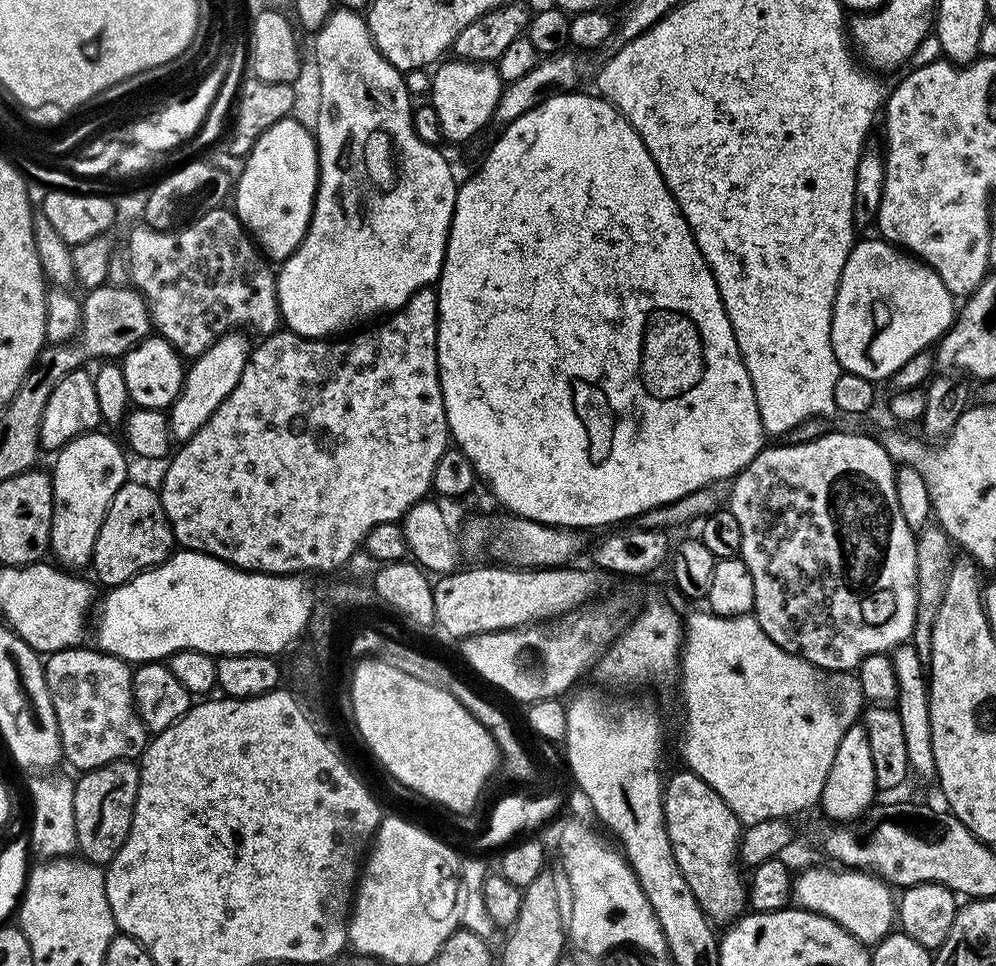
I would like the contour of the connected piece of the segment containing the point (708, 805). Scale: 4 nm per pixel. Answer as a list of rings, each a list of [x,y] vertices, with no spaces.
[[[687,770],[674,773],[669,780],[667,777],[662,795],[664,825],[682,878],[686,878],[690,890],[694,890],[694,898],[698,898],[709,920],[717,925],[735,921],[746,908],[746,884],[743,879],[740,881],[740,872],[736,869],[742,839],[739,818],[714,789]]]

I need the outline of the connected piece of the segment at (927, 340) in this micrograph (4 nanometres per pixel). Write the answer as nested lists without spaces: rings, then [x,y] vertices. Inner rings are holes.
[[[870,238],[868,240],[859,239],[851,250],[851,254],[847,256],[846,266],[839,278],[838,290],[835,294],[835,302],[832,307],[831,318],[831,346],[834,350],[835,358],[838,365],[845,372],[859,374],[873,382],[881,382],[888,380],[896,370],[906,364],[914,355],[923,353],[928,347],[935,345],[939,339],[948,331],[955,323],[956,305],[955,299],[935,271],[926,264],[916,261],[911,255],[897,248],[895,245],[888,243],[882,238]]]

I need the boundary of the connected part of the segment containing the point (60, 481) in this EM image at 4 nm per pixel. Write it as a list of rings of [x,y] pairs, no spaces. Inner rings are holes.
[[[104,430],[83,432],[59,452],[55,453],[56,465],[50,468],[52,477],[52,543],[51,555],[56,555],[65,569],[84,570],[92,563],[94,542],[106,510],[129,479],[128,460],[125,449],[115,444]]]

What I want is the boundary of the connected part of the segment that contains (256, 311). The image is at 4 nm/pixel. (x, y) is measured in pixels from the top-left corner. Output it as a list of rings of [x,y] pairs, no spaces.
[[[212,208],[209,212],[204,212],[192,226],[180,228],[173,227],[171,230],[162,228],[154,228],[145,226],[145,228],[136,228],[128,236],[128,276],[131,287],[135,288],[141,296],[144,297],[148,304],[148,312],[152,315],[152,327],[159,335],[163,336],[175,346],[176,351],[184,358],[195,358],[206,351],[212,343],[220,336],[226,335],[227,332],[243,329],[244,323],[247,322],[254,331],[260,332],[261,337],[270,336],[273,332],[281,327],[280,318],[280,300],[276,297],[276,278],[277,273],[274,271],[273,265],[262,255],[259,248],[254,246],[251,236],[244,230],[244,225],[236,216],[235,211],[224,208]]]

